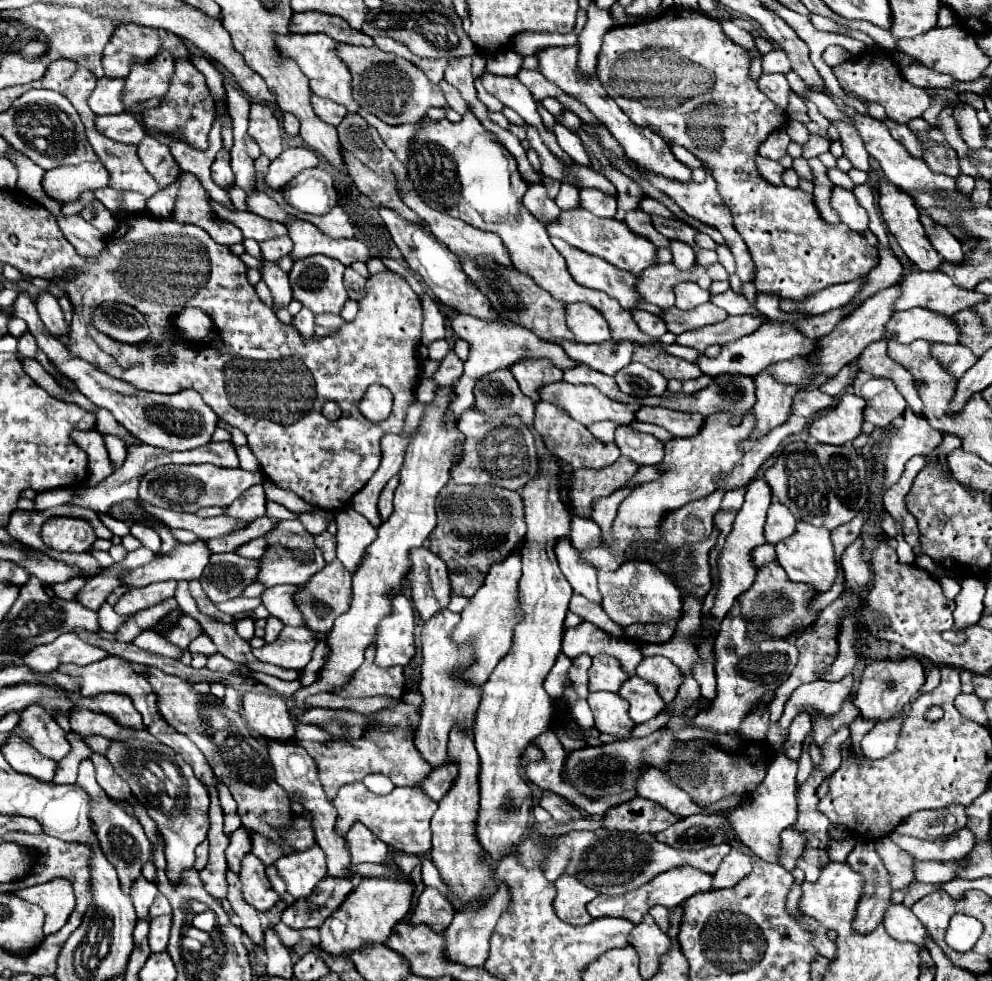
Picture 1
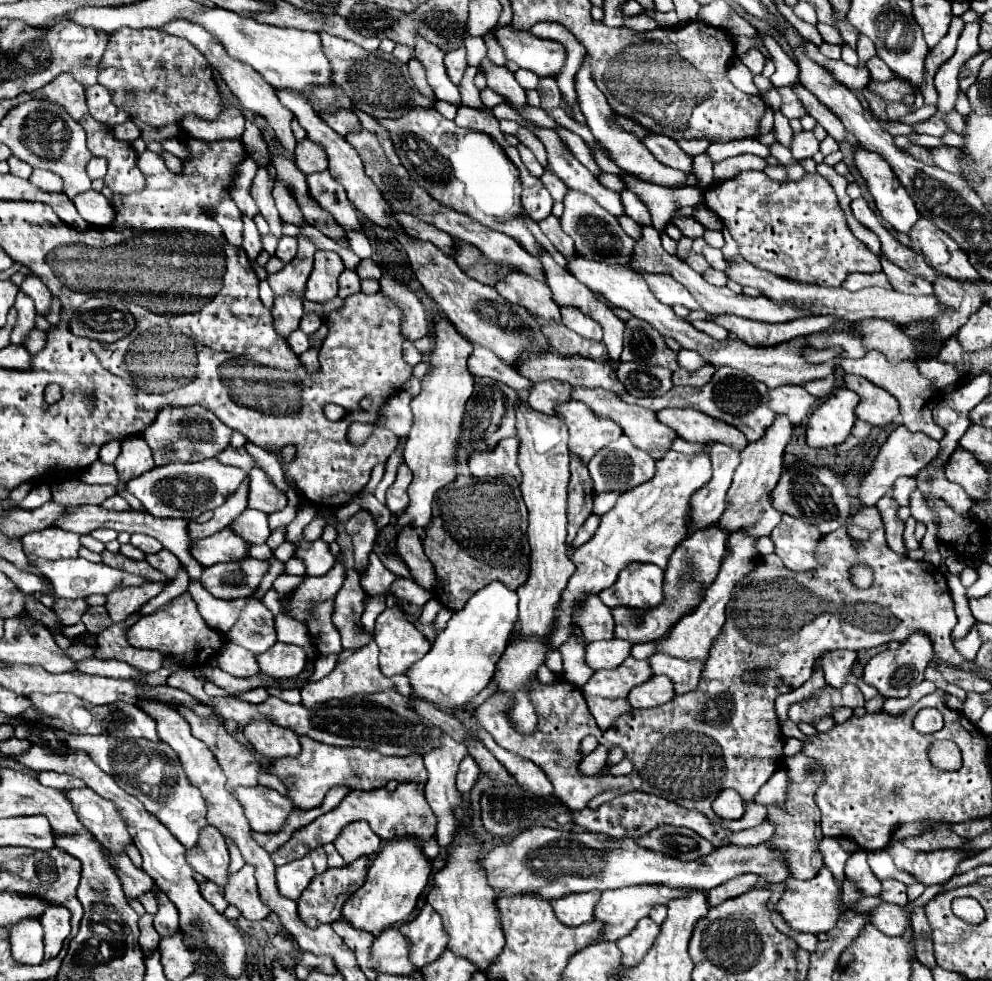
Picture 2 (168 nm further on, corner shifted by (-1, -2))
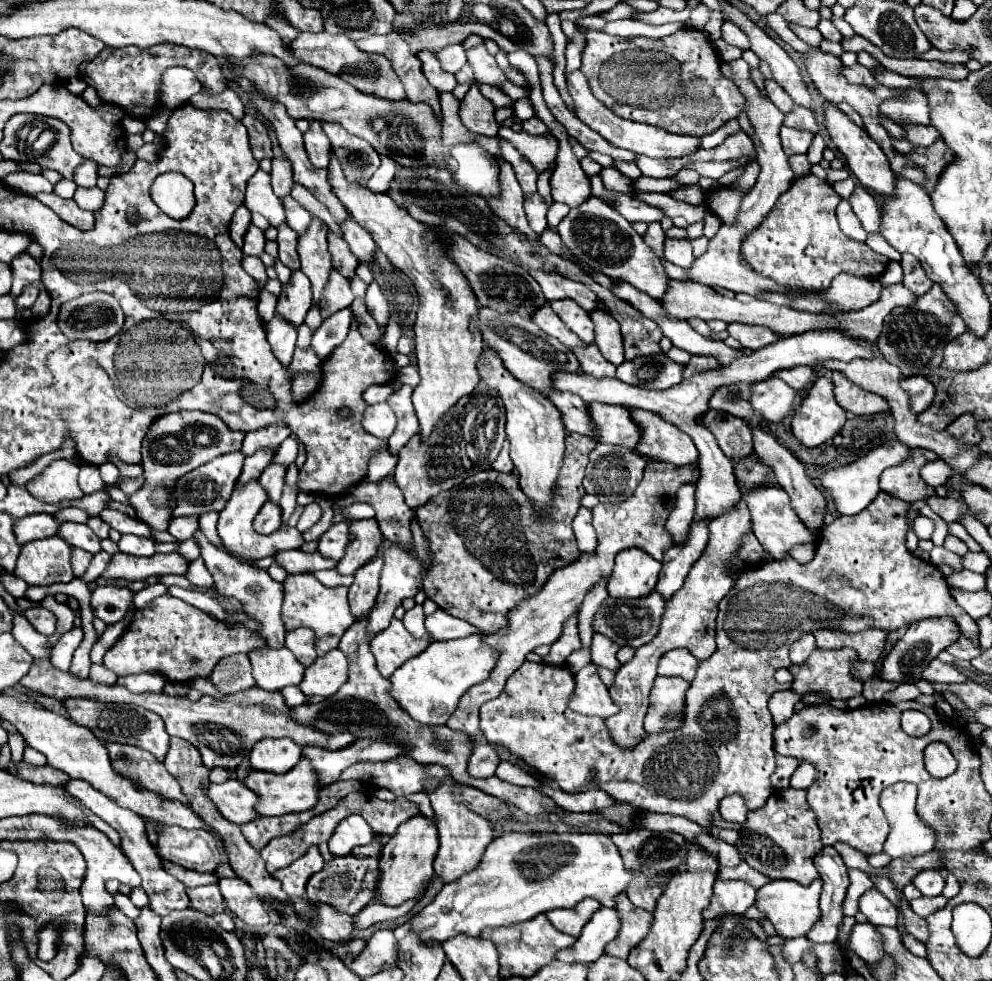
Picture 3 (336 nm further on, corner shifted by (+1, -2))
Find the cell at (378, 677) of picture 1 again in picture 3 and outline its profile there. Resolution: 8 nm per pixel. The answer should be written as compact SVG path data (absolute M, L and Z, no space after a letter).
M330 650L324 656L318 656L304 672L298 688L306 696L328 698L338 692L338 688L348 678L348 660L340 650Z

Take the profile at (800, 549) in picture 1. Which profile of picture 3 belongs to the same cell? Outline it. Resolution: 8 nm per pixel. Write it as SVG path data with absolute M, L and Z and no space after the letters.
M764 486L764 488L758 488L758 490L750 490L748 494L744 494L744 500L746 500L748 510L750 510L750 516L752 516L752 532L756 534L758 542L764 546L764 550L774 560L786 558L788 552L796 544L814 540L808 534L808 528L804 524L800 524L800 518L796 518L796 512L790 506L790 498L788 498L788 494L782 488Z

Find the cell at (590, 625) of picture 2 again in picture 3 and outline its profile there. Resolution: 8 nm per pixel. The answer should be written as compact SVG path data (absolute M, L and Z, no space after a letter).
M594 634L590 650L592 650L592 662L598 664L600 668L608 668L616 674L618 668L622 666L616 658L616 652L620 650L620 646L616 646L610 638L604 638L602 634Z

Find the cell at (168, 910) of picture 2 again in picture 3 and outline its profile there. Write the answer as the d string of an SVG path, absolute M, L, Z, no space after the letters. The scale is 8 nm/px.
M70 780L66 784L66 790L78 798L84 806L88 806L94 814L98 814L104 822L108 822L122 838L122 850L124 854L128 856L128 860L132 862L132 866L136 868L136 872L142 876L142 888L144 892L148 894L150 898L150 906L156 914L164 916L172 910L184 910L190 906L188 902L188 896L186 896L186 888L180 880L176 880L174 876L170 876L164 868L162 868L162 860L158 856L158 852L154 850L154 846L148 842L148 834L146 834L146 826L144 826L144 820L138 816L138 814L132 814L132 810L126 810L126 808L120 808L116 802L112 802L108 796L100 794L98 790L94 790L88 782L84 780Z

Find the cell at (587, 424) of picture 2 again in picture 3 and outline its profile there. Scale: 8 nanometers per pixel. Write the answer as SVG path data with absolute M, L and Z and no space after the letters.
M592 402L592 422L600 426L598 442L606 444L618 444L626 448L634 448L640 438L642 430L640 426L632 420L628 408L624 406L610 406L602 402Z

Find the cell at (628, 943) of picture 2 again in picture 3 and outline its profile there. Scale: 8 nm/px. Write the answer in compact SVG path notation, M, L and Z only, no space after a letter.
M626 892L618 894L614 898L614 902L616 902L614 908L620 916L620 932L618 932L618 938L606 946L606 954L626 960L632 946L636 946L638 942L642 942L646 938L650 922L652 922L652 914L648 910L636 908L628 900Z

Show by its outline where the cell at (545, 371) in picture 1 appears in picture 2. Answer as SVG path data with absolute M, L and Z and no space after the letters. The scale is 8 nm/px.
M544 380L544 382L534 382L528 394L528 404L536 412L542 414L554 414L554 408L562 402L570 400L570 390L572 386L560 380Z

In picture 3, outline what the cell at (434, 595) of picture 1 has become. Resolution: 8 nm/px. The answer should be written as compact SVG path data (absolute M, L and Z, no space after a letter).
M386 476L380 482L362 480L334 502L338 506L346 506L352 502L370 504L376 510L376 520L386 540L400 542L404 546L412 544L412 532L410 532L412 510L406 506L404 496L398 490L392 476Z

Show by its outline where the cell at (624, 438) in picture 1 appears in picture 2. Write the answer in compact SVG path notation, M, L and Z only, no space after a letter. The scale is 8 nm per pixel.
M622 434L616 442L602 448L588 462L588 470L590 470L590 478L594 482L596 492L626 492L626 490L632 490L634 486L638 486L638 484L642 484L654 476L656 460L650 454L646 454L644 450L636 448L630 442L630 438L626 434Z

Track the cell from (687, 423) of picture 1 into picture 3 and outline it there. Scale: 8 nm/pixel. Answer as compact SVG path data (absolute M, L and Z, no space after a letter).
M710 410L708 414L704 414L702 424L712 430L712 434L718 440L720 450L730 460L746 458L748 454L754 452L752 428L742 418L736 418L728 412L720 412L720 410Z

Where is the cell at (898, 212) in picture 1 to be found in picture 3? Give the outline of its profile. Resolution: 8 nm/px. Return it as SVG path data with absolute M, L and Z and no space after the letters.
M826 102L824 104L824 126L832 138L832 142L836 144L836 148L846 156L848 168L850 172L858 178L858 182L866 188L872 188L874 192L882 194L882 196L890 196L894 192L894 172L888 164L886 154L882 152L882 148L868 136L868 132L860 126L856 126L842 110L838 110L834 104Z

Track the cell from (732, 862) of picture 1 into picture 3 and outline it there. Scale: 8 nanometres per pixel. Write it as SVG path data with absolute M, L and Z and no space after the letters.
M716 880L710 906L702 912L704 920L726 914L742 916L756 900L756 890L740 880Z

